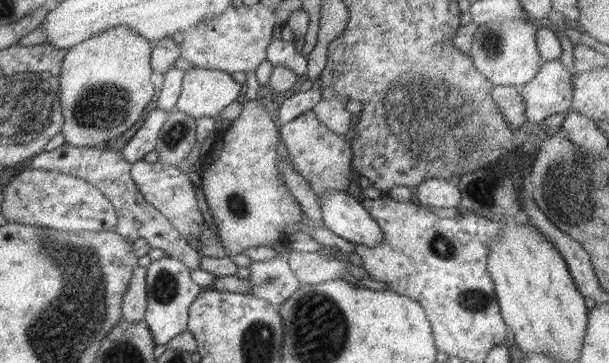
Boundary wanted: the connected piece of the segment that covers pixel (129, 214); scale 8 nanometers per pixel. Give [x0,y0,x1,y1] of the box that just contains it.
[28,143,201,270]

